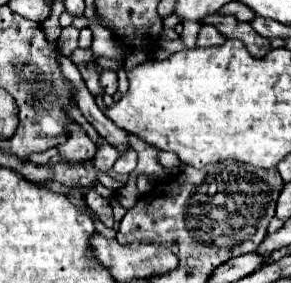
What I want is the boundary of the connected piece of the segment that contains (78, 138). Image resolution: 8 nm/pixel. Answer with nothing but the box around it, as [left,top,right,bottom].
[58,121,96,165]

